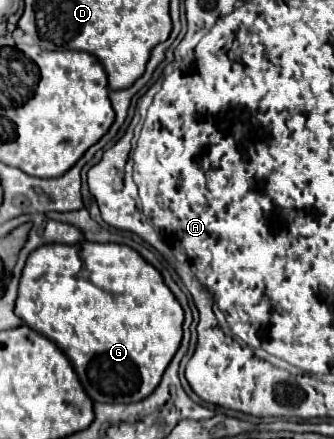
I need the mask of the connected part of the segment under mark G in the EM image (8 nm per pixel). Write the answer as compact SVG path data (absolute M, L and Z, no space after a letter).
M80 242L80 244L48 244L48 246L40 246L36 252L32 252L26 260L22 278L20 278L20 290L18 290L18 300L16 300L16 316L24 320L26 326L30 326L32 330L38 330L42 336L50 338L52 342L58 344L58 348L68 356L68 360L72 362L86 394L94 400L94 402L112 402L112 404L128 404L128 402L140 402L144 400L148 394L152 394L152 390L160 384L162 374L168 366L168 362L172 360L174 352L180 346L182 340L182 324L184 324L184 310L180 306L180 302L176 300L176 296L170 292L170 288L164 284L162 274L148 264L136 250L124 246L124 244L98 244L98 242Z

